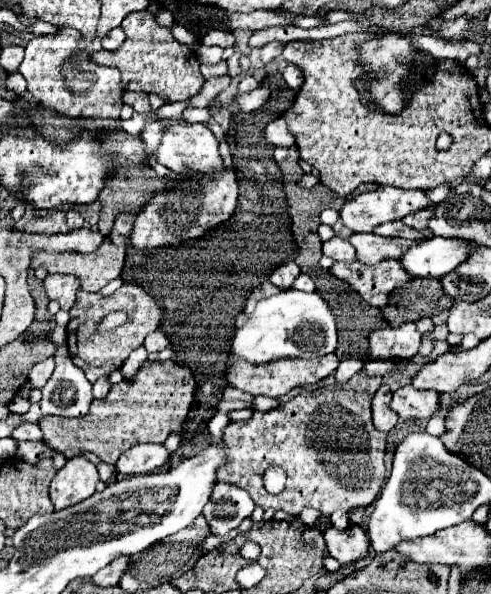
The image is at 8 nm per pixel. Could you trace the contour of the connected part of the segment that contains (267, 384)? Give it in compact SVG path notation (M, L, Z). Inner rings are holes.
M327 354L323 358L315 358L315 360L297 360L297 358L287 358L287 360L279 360L279 362L271 362L271 366L235 366L235 374L231 374L227 370L227 382L233 388L239 388L243 392L249 392L253 396L271 396L271 398L281 398L285 396L289 390L297 388L297 386L311 386L317 384L319 380L327 378L329 374L333 374L339 366L339 358L335 354Z

